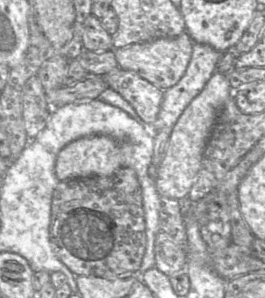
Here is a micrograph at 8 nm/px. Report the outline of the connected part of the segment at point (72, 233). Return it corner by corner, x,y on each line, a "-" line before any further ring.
121,167
108,176
59,181
51,204
50,243
56,257
75,275
117,277
140,269
146,249
142,189
134,169

